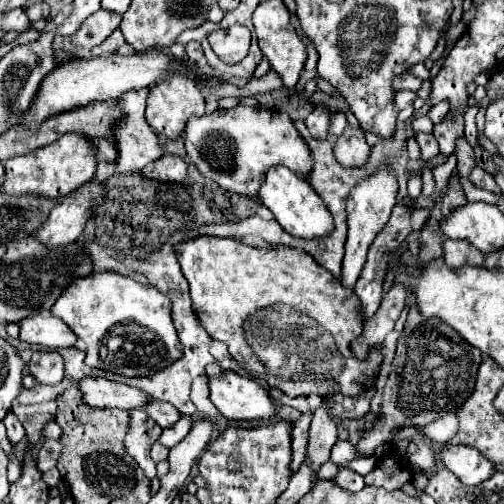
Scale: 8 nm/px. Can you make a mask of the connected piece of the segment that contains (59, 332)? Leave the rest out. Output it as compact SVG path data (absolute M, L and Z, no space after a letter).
M113 271L93 273L87 279L75 279L75 283L69 285L57 299L51 313L55 317L33 315L23 319L19 339L49 349L67 349L73 347L79 337L87 345L85 363L89 367L125 377L153 375L155 371L163 371L163 367L175 363L181 355L179 337L171 319L171 301L167 295Z

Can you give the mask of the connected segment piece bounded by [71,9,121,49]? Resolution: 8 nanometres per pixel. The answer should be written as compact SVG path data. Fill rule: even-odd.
M99 9L91 17L85 19L85 23L79 27L79 31L71 37L71 43L77 49L91 49L99 43L103 43L121 23L121 15Z

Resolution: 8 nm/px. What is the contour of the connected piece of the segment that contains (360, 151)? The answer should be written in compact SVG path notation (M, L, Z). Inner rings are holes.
M347 125L345 131L337 137L333 153L343 167L361 167L367 161L369 145L365 143L365 133L359 127Z

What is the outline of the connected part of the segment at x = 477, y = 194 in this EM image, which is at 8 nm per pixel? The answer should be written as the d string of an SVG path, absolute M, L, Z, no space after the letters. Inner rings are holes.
M463 177L460 178L460 182L468 202L484 201L496 205L495 200L498 200L498 196L494 193L474 187L470 181Z

